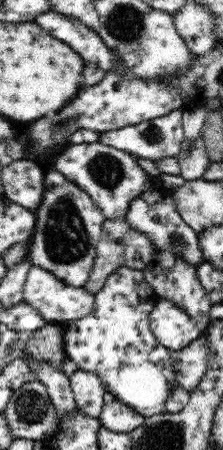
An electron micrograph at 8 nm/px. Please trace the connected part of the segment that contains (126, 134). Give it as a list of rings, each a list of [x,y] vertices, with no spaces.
[[[174,109],[168,114],[152,120],[124,126],[124,128],[119,128],[118,130],[98,132],[98,143],[124,150],[132,156],[147,158],[153,162],[161,158],[179,157],[181,142],[184,140],[184,131],[182,128],[183,111],[184,109]]]

